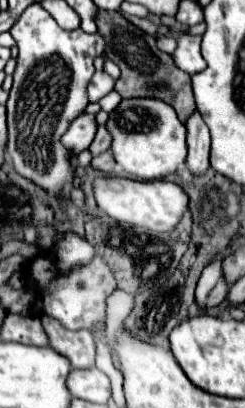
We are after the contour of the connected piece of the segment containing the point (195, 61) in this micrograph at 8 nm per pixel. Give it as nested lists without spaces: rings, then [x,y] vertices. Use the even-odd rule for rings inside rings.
[[[183,34],[177,38],[177,50],[173,52],[173,62],[183,68],[189,76],[205,70],[205,60],[201,56],[201,36]]]

